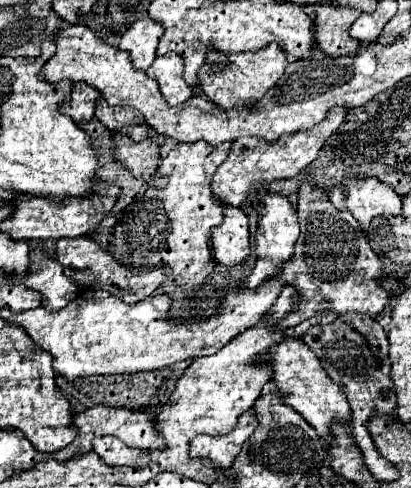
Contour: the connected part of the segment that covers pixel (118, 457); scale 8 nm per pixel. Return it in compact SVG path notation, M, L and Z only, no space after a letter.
M103 436L93 440L93 450L109 464L109 466L147 466L149 454L141 448L129 448L115 436Z

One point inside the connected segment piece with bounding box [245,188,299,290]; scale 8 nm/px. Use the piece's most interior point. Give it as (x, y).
(277, 230)

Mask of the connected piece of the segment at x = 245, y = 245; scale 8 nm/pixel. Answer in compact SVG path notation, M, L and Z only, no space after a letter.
M225 206L223 222L211 230L213 258L225 266L241 264L249 252L249 220L241 208Z

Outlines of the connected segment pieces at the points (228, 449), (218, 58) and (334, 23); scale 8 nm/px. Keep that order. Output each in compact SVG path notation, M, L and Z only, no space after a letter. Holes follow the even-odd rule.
M245 412L239 418L239 424L233 428L233 432L213 438L213 436L201 436L191 442L191 456L193 458L209 458L217 468L229 468L237 454L241 452L243 442L253 434L257 428L257 418L253 412Z
M269 44L257 52L241 52L241 54L221 54L209 46L207 64L199 72L199 88L203 94L223 108L231 108L235 102L253 102L259 100L277 80L287 66L285 54L279 50L277 44ZM225 70L225 72L223 72Z
M317 6L315 30L319 48L327 56L349 54L359 48L359 42L349 36L351 24L359 18L357 8L341 8L341 6Z

